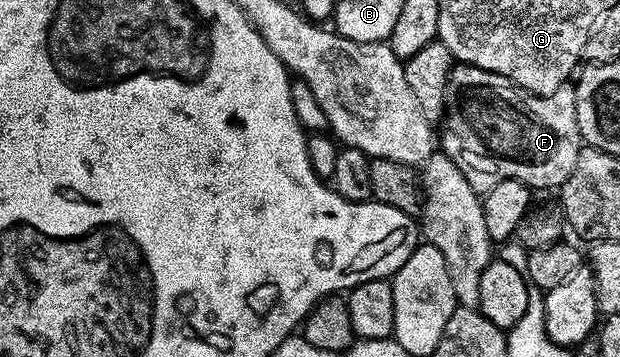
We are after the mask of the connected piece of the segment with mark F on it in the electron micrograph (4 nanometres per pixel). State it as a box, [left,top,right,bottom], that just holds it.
[438,64,582,196]

